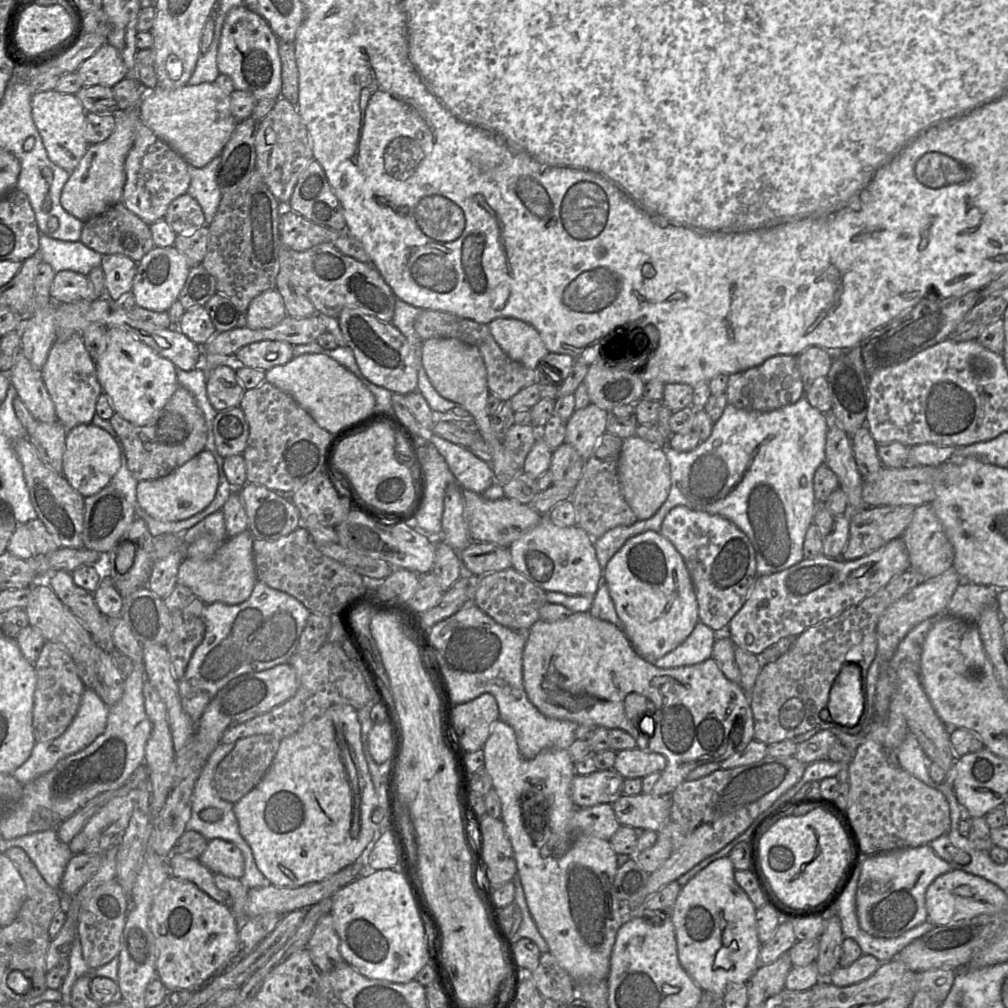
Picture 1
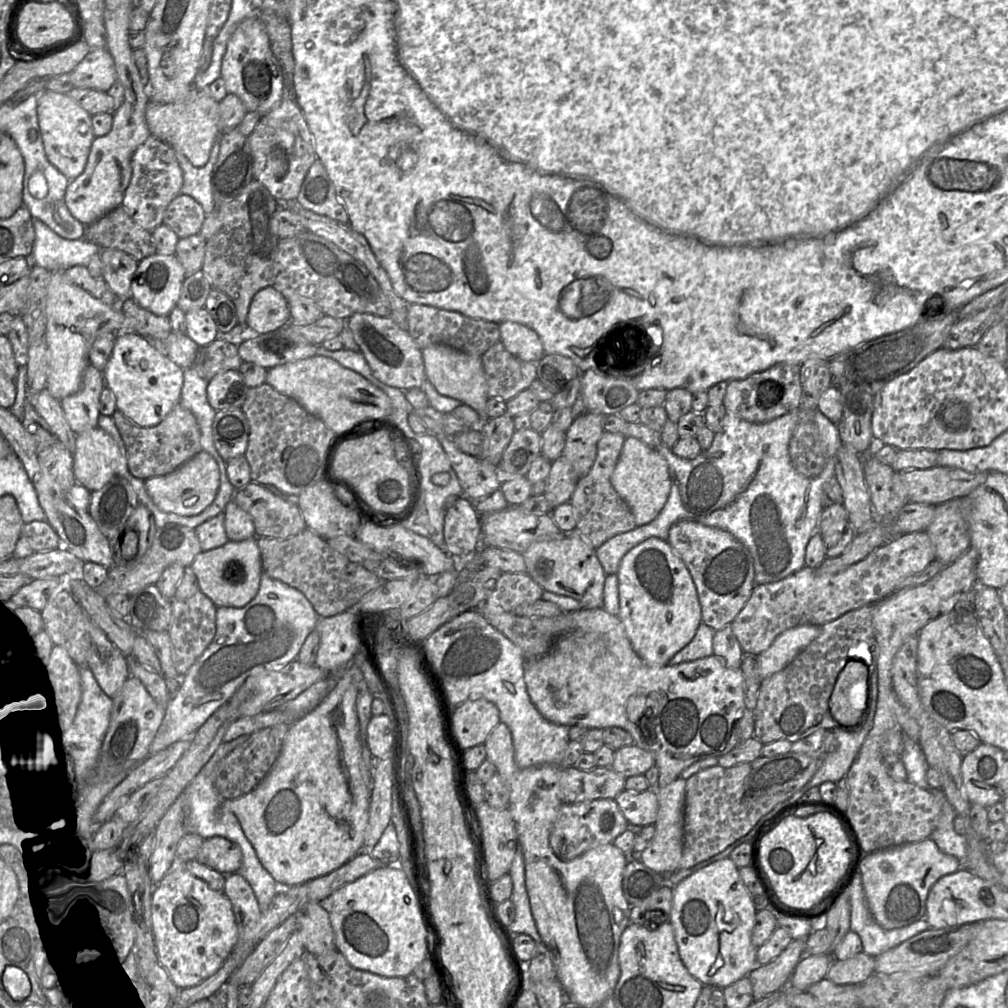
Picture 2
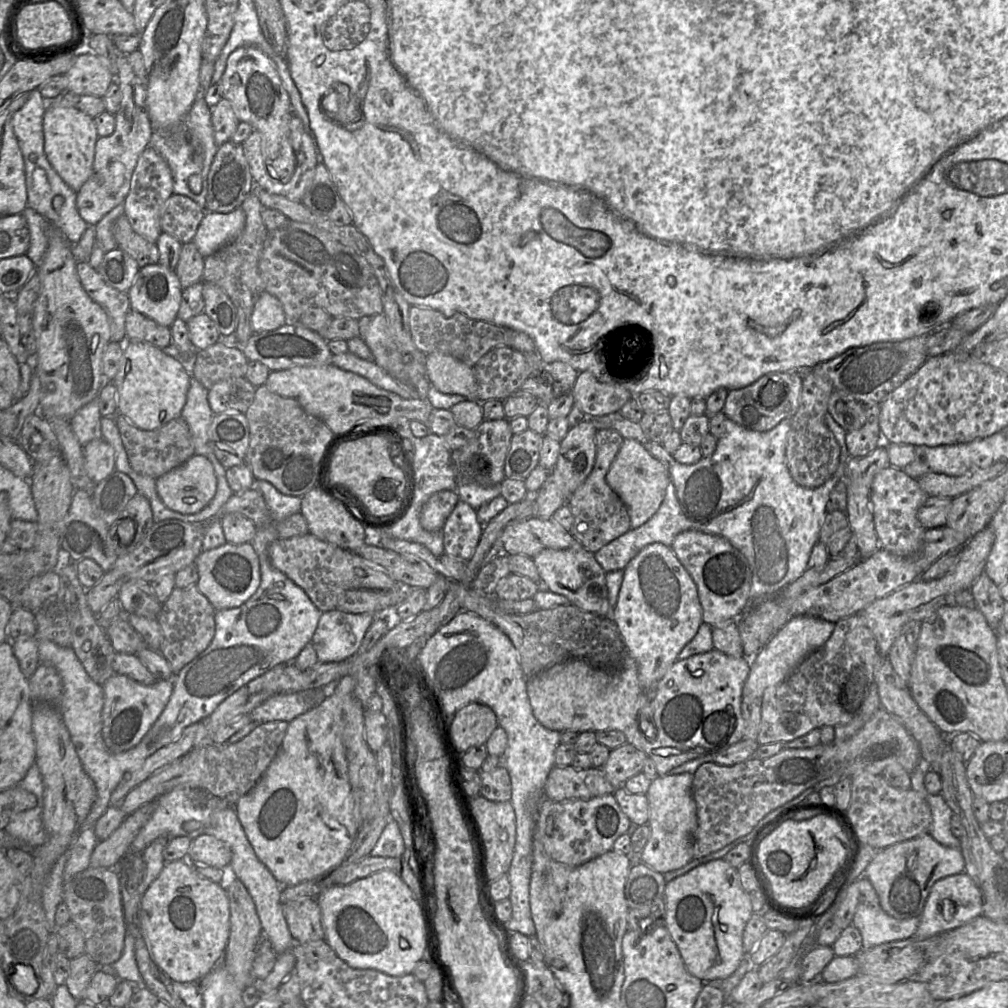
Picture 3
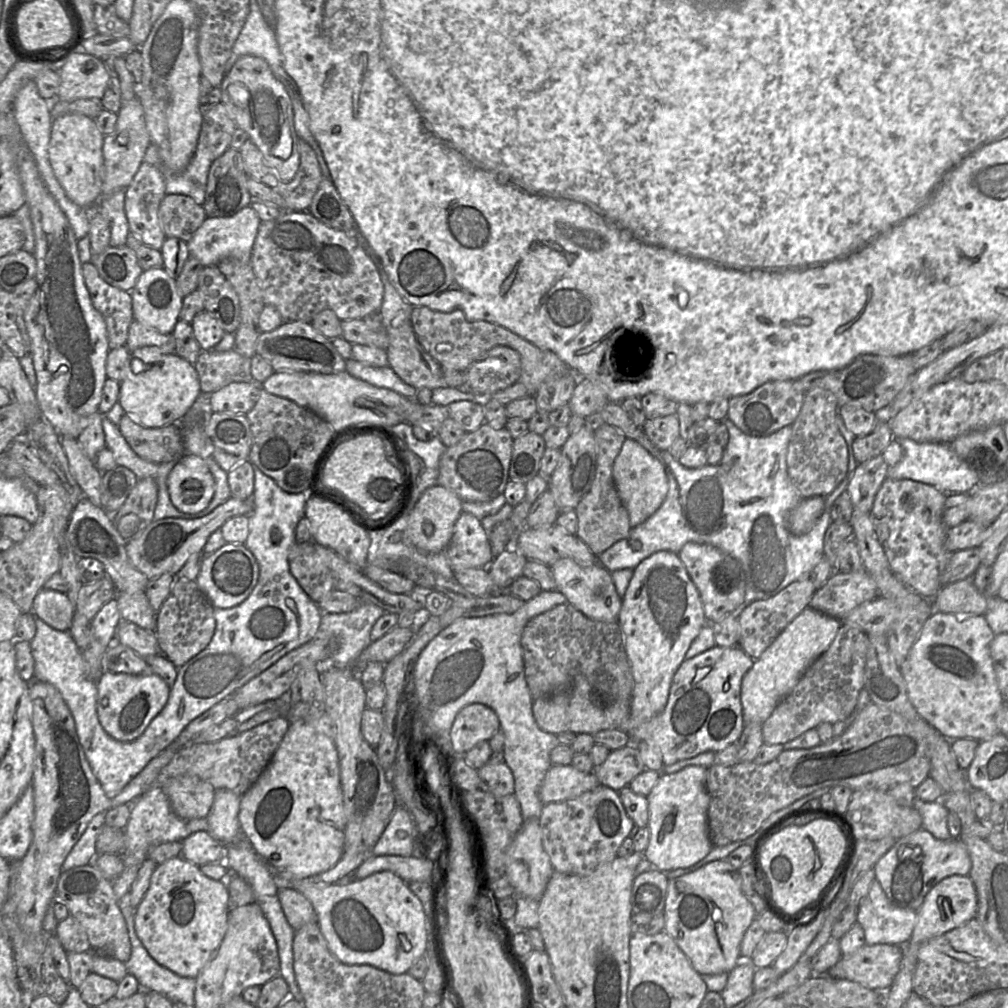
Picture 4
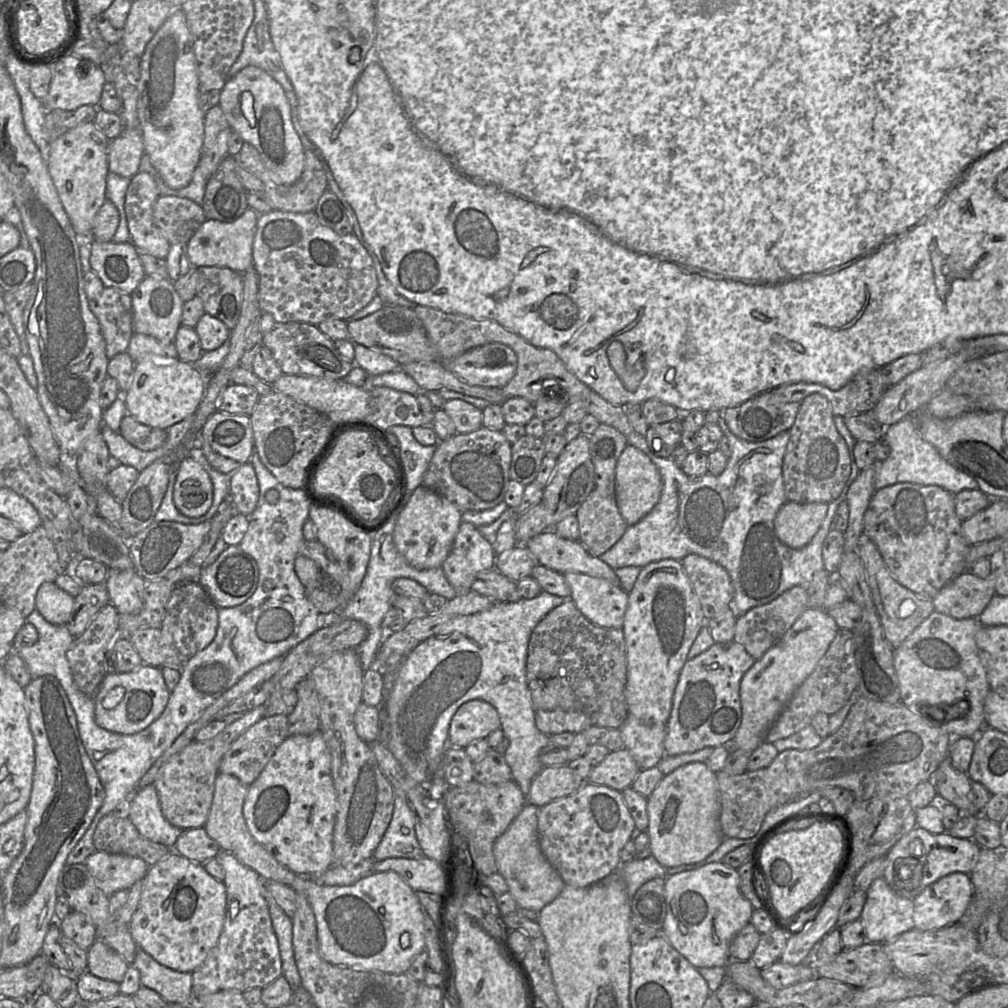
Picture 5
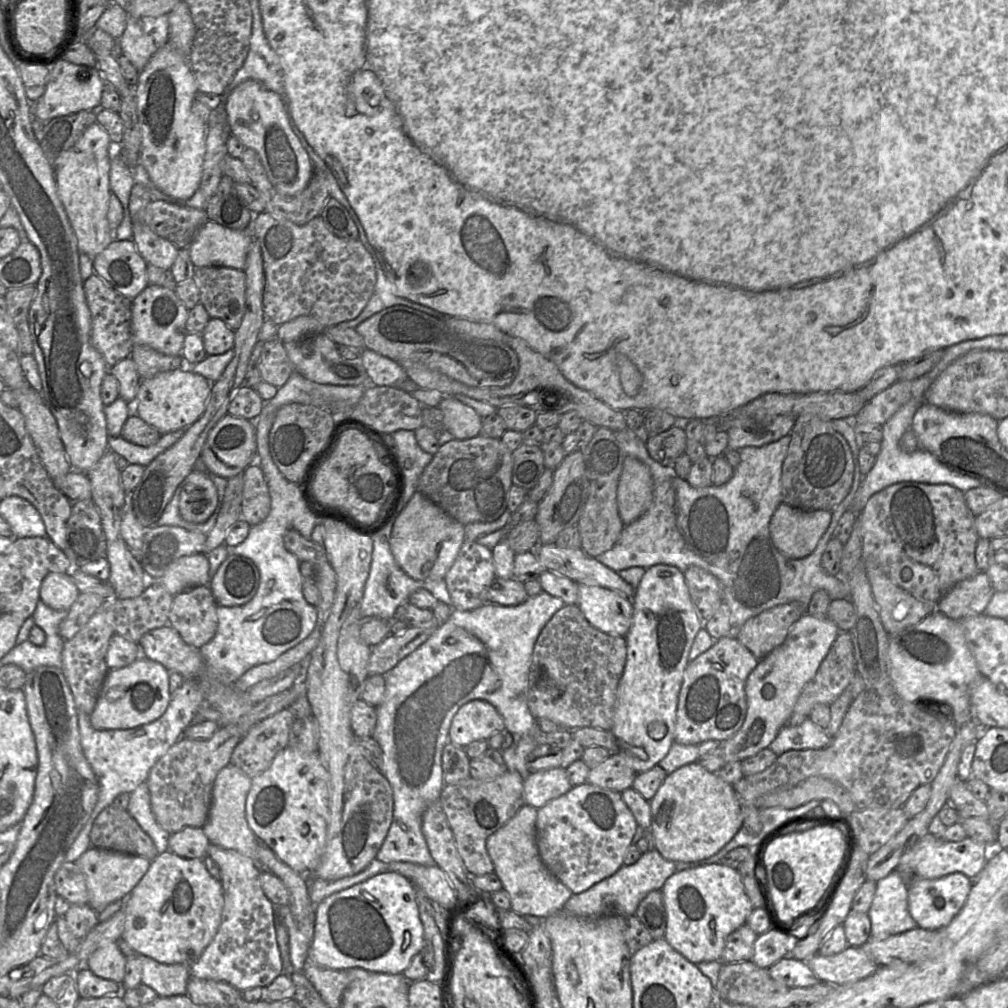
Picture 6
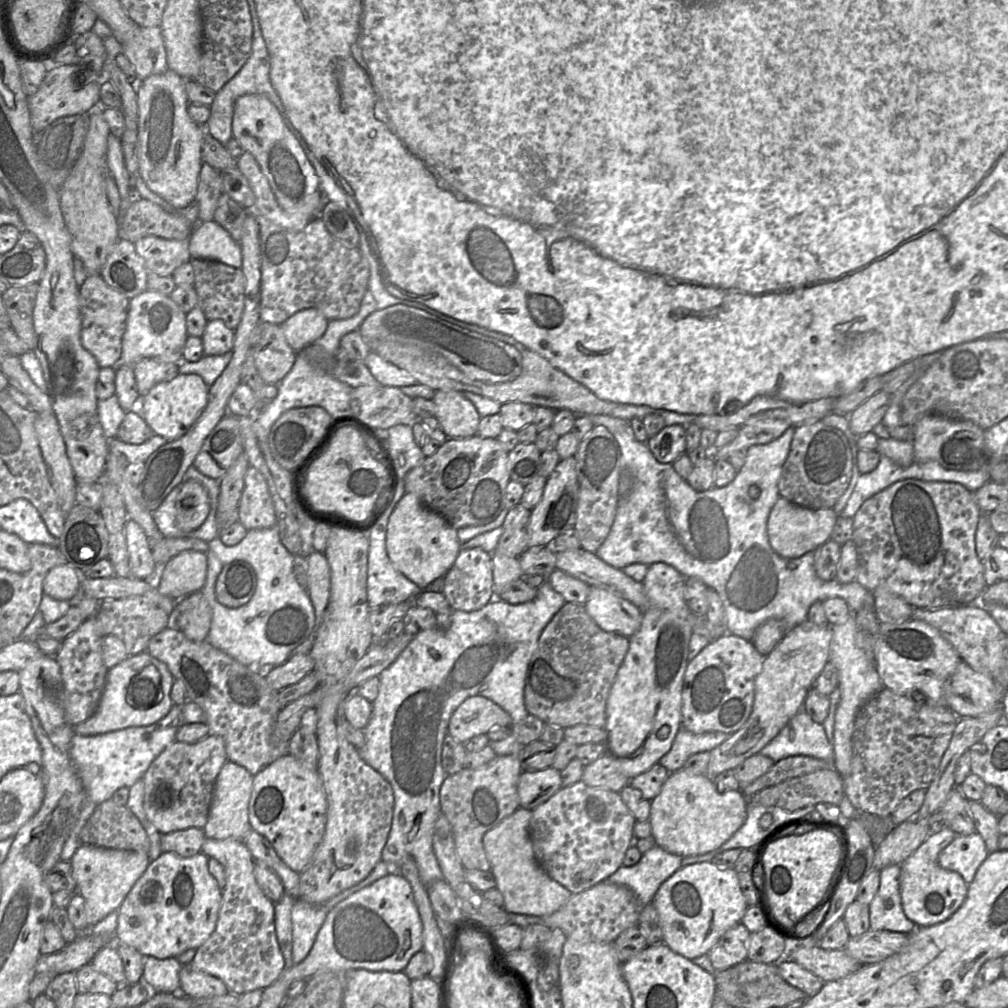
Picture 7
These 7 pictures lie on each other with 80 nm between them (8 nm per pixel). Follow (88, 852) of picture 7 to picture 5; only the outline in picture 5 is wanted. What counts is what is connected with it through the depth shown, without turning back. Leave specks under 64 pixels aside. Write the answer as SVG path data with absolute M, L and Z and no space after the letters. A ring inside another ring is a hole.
M95 851L84 863L96 885L111 896L130 887L145 877L150 866L142 859L130 855Z

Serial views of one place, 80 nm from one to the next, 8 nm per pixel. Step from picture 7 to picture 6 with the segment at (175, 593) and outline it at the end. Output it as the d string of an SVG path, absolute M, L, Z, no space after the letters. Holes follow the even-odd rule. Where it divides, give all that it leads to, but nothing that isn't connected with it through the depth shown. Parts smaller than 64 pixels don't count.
M196 553L174 561L158 581L172 596L210 581L207 555Z

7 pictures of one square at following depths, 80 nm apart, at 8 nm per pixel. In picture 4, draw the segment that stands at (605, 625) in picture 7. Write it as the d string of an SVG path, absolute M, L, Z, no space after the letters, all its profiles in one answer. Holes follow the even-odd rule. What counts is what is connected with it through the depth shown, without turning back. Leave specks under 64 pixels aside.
M561 558L550 566L556 590L561 592L568 603L592 620L600 622L617 622L622 605L622 598L618 595L611 573L601 564L580 566L570 558Z

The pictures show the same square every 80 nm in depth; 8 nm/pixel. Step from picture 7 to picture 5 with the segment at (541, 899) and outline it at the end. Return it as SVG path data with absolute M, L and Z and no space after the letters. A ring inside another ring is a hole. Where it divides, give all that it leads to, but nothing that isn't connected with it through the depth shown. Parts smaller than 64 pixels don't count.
M526 803L506 831L493 845L498 873L503 876L518 908L540 912L563 890L565 883L543 855L539 845L538 807Z

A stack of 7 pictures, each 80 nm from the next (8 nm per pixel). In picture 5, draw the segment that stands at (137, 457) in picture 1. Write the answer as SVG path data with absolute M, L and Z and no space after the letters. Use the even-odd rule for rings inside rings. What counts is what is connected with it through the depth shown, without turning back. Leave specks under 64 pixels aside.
M131 415L123 417L118 432L127 442L143 451L160 448L167 438L167 430L144 425Z

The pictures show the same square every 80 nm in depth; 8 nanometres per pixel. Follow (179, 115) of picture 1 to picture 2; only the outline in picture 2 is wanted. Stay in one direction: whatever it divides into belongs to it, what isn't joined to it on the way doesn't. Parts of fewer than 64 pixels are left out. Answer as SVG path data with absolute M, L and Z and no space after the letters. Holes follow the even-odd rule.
M192 88L188 98L180 103L163 104L150 100L146 107L145 119L152 136L170 146L175 152L181 152L195 167L203 167L209 160L211 149L221 135L219 130L219 102L215 101L207 89Z

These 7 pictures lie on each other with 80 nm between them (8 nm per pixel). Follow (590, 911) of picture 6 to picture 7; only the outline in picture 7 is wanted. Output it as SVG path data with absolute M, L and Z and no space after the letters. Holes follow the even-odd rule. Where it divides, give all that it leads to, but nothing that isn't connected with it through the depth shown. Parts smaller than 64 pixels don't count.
M655 845L652 849L642 854L640 861L630 867L621 866L604 882L621 884L629 887L636 895L641 906L653 901L661 884L682 867L683 857L670 853L662 847Z

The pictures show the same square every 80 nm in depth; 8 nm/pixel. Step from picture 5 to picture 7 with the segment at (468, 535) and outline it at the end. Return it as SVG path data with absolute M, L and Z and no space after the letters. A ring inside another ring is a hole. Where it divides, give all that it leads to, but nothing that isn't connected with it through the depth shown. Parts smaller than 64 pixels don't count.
M481 548L460 550L443 578L442 594L453 611L476 611L494 599L491 554Z

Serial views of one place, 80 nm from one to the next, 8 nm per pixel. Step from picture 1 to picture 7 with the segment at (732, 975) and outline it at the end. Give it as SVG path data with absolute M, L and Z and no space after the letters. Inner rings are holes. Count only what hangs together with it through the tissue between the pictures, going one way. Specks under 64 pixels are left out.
M712 861L678 869L661 884L652 903L659 914L663 942L690 960L707 954L726 931L741 923L749 907L735 869L718 867Z

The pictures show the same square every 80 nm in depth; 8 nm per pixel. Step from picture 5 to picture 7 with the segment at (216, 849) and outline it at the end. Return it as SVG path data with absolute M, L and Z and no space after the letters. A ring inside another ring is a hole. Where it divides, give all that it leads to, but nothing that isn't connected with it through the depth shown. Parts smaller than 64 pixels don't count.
M190 827L162 834L162 852L177 853L182 857L191 857L202 852L202 846L206 839L204 829Z

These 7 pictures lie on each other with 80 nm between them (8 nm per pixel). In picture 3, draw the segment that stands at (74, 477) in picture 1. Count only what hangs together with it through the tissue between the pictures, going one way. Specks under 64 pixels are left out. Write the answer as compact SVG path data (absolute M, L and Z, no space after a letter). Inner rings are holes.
M103 438L83 446L84 468L93 483L98 484L115 470L114 448Z

